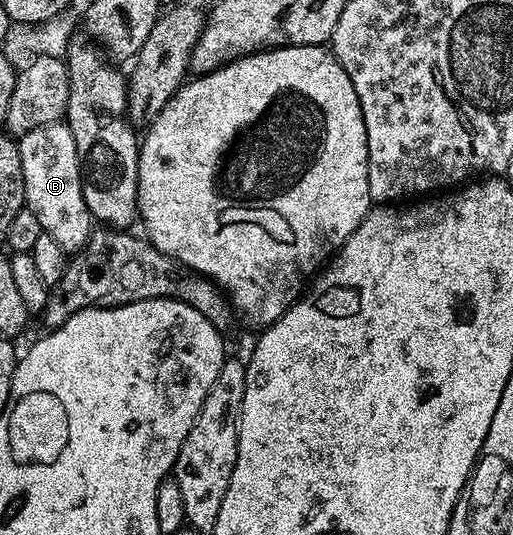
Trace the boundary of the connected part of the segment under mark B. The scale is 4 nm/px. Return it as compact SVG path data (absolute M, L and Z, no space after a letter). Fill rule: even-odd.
M64 120L35 127L20 134L17 141L19 155L23 159L23 187L25 203L35 211L41 231L51 235L67 255L72 255L87 243L95 222L87 203L83 199L81 186L81 164L75 147L75 138Z

